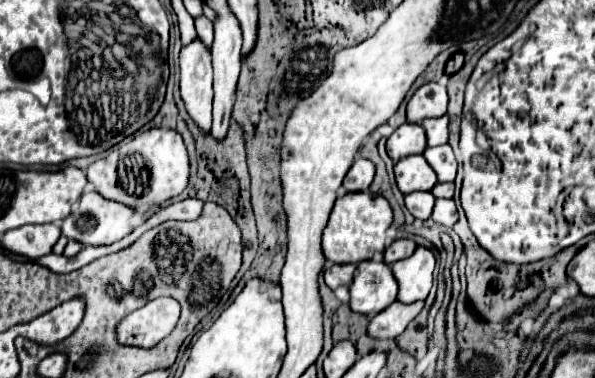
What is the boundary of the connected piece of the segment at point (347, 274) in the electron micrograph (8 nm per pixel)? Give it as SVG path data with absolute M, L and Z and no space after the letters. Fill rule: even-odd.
M333 264L325 270L325 282L331 290L335 290L337 286L349 286L353 280L353 272L355 264Z

